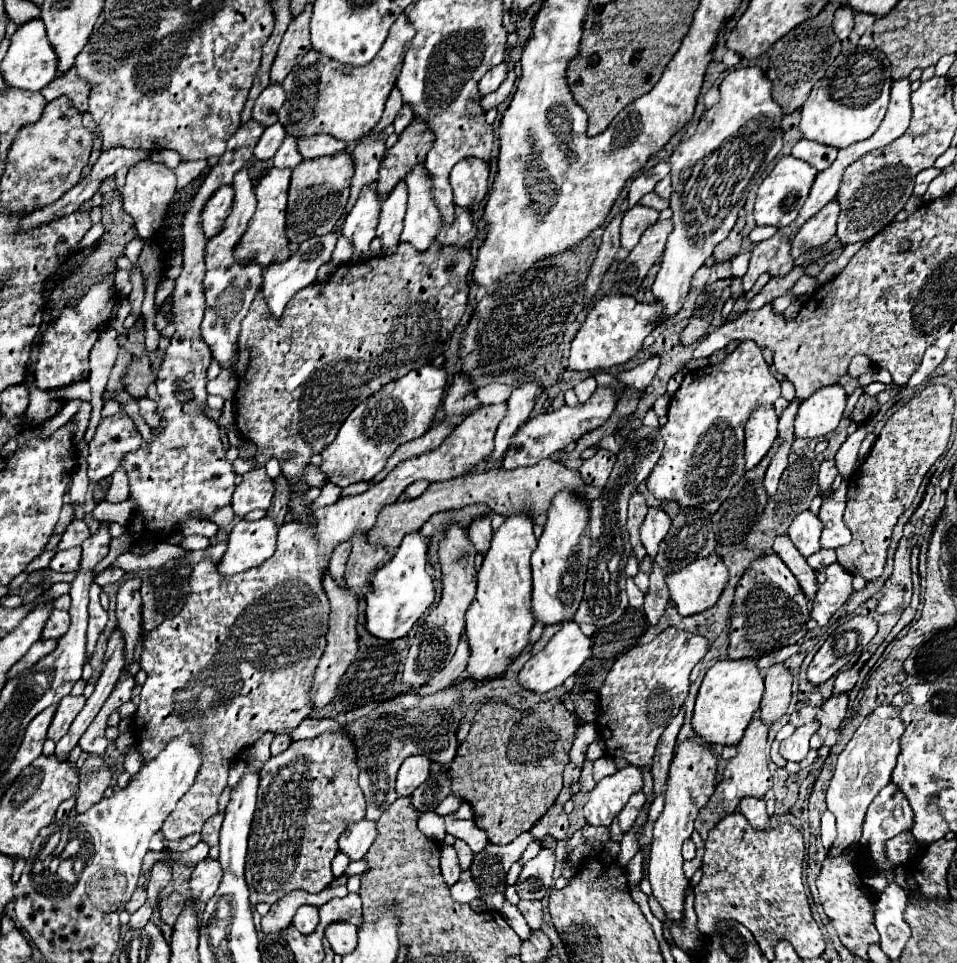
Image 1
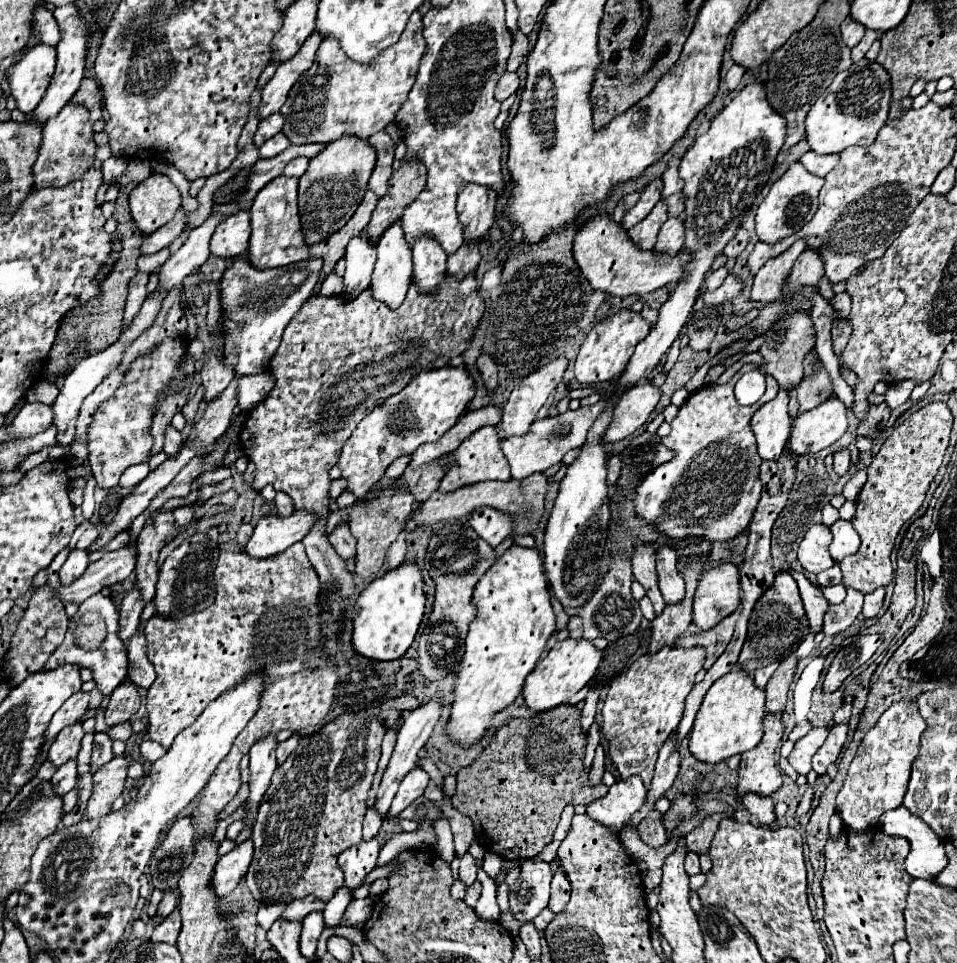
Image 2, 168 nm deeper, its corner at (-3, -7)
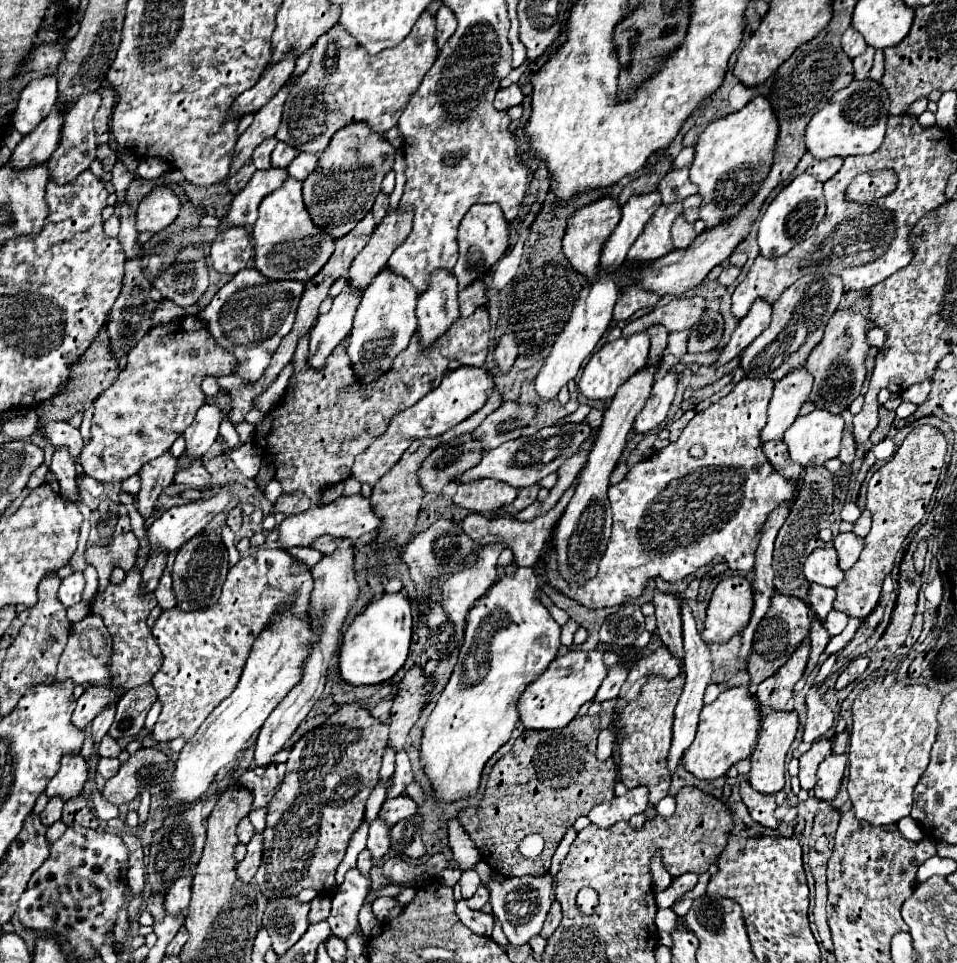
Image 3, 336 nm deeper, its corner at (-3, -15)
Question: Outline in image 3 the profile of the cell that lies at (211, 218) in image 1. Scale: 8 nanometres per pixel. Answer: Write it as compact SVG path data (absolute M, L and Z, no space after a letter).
M231 227L227 231L221 231L217 239L211 243L211 261L215 271L235 275L237 271L245 269L251 259L251 243L249 235L241 227Z

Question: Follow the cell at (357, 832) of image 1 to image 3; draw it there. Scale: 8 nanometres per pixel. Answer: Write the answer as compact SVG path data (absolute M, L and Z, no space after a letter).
M359 869L347 871L341 889L337 891L337 895L331 897L333 907L327 921L331 925L333 935L347 939L351 933L359 933L357 915L365 901L367 889L369 889L369 877L365 877Z

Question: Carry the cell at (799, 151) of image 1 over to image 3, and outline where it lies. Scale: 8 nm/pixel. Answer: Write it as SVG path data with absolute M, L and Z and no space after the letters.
M829 157L829 159L823 159L823 161L813 161L811 165L809 165L809 169L807 169L807 173L811 173L815 179L819 179L819 181L829 181L839 169L841 169L841 165L843 165L843 159L841 157Z

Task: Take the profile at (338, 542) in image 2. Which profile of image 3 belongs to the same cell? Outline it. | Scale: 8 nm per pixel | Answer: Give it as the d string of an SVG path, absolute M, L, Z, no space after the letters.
M321 535L321 539L317 539L317 543L311 543L309 547L313 547L313 549L321 551L323 555L331 555L331 553L333 553L333 551L339 547L339 543L341 543L341 539L337 539L337 537Z

